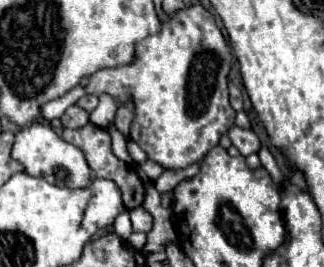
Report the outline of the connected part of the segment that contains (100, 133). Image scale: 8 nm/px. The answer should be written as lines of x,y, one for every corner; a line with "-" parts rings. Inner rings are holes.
91,122
85,124
83,128
77,128
77,130
65,128
65,130
63,130
63,140
69,142
69,144
73,144
73,146
77,146
77,148
85,154
85,160
87,160
89,168
93,170
93,176
95,176
95,178
109,178
109,180
117,182
117,186
121,188
123,204
125,204
127,210
139,208
139,206
143,204
145,186
143,186
139,174
135,172
135,168
129,166
129,164
125,164
125,162
121,162
121,160
113,154
113,150
111,150
111,136
109,136
109,132
107,132
105,128
99,128
99,126
91,124

